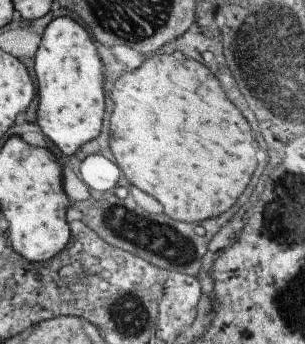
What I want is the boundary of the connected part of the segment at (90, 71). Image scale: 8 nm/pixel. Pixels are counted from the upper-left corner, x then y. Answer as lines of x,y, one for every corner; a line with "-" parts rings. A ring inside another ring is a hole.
70,16
56,17
44,29
34,57
39,93
39,131
47,135
65,155
76,153
83,143
96,139
105,117
105,68
91,36

